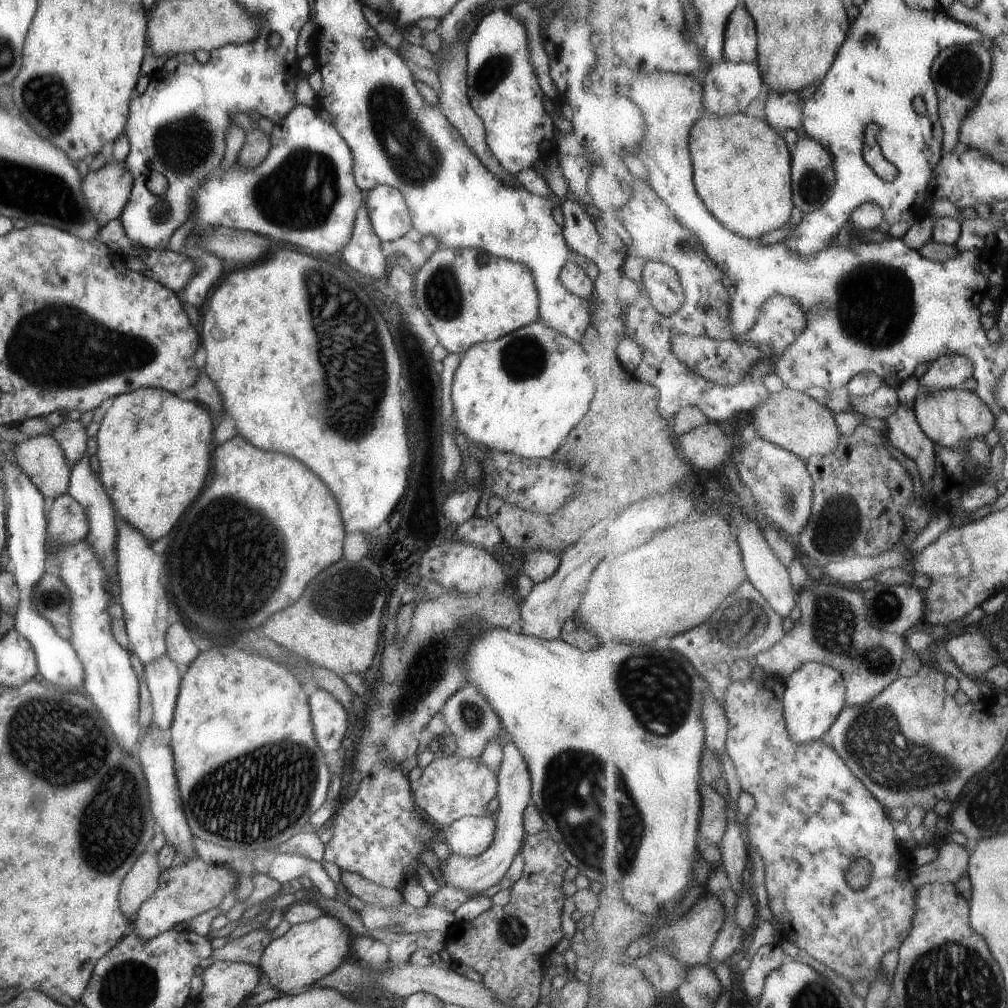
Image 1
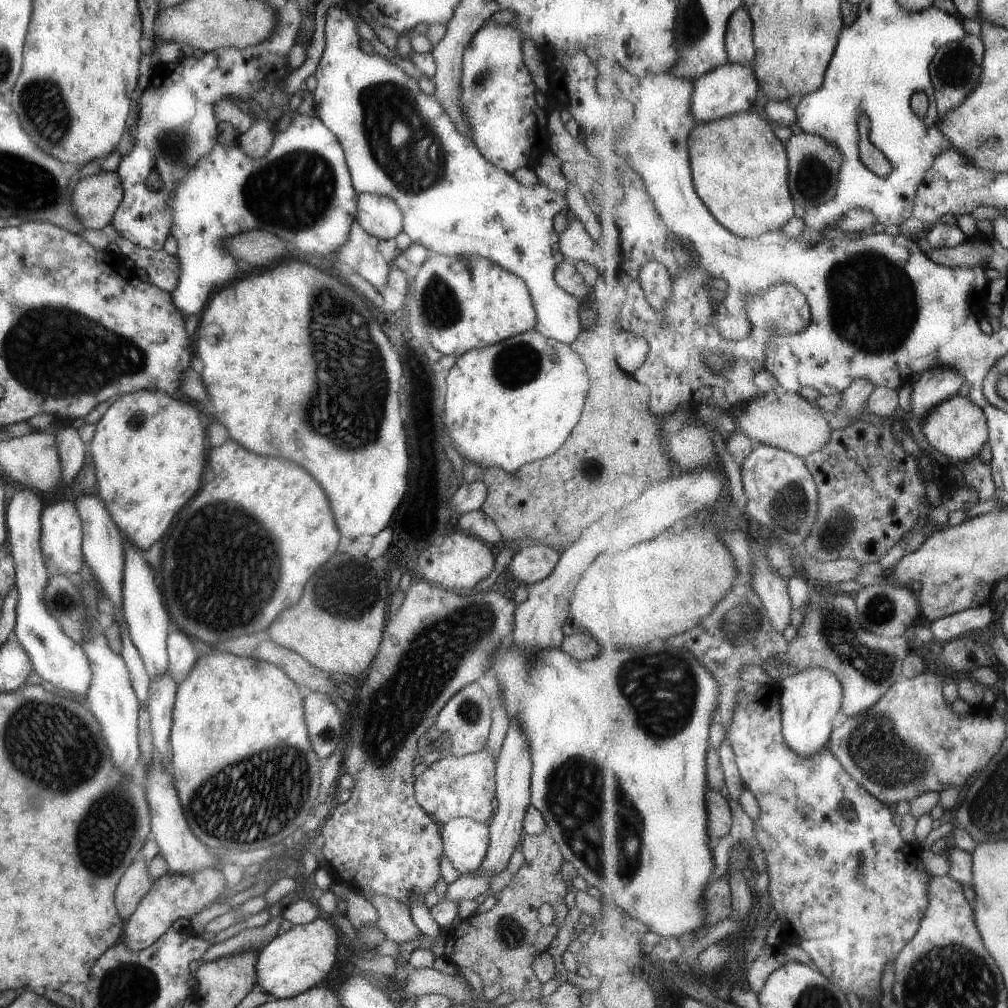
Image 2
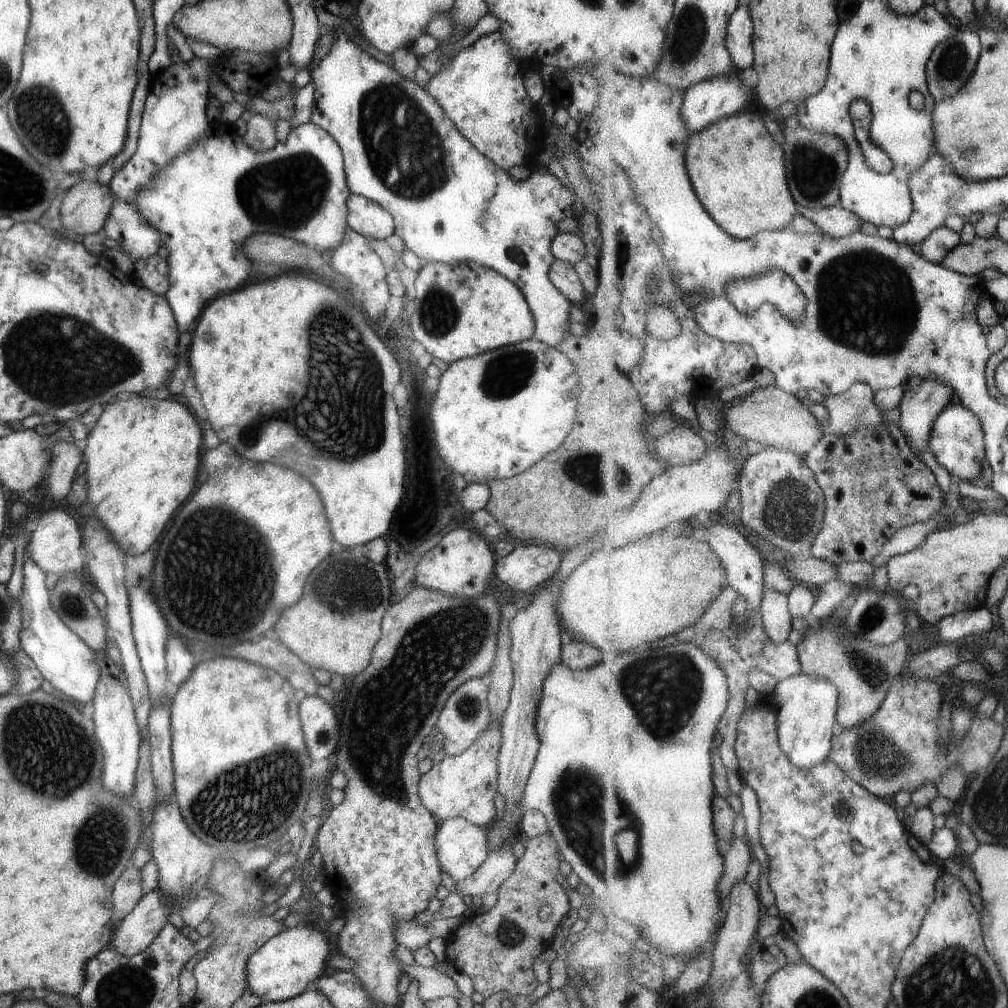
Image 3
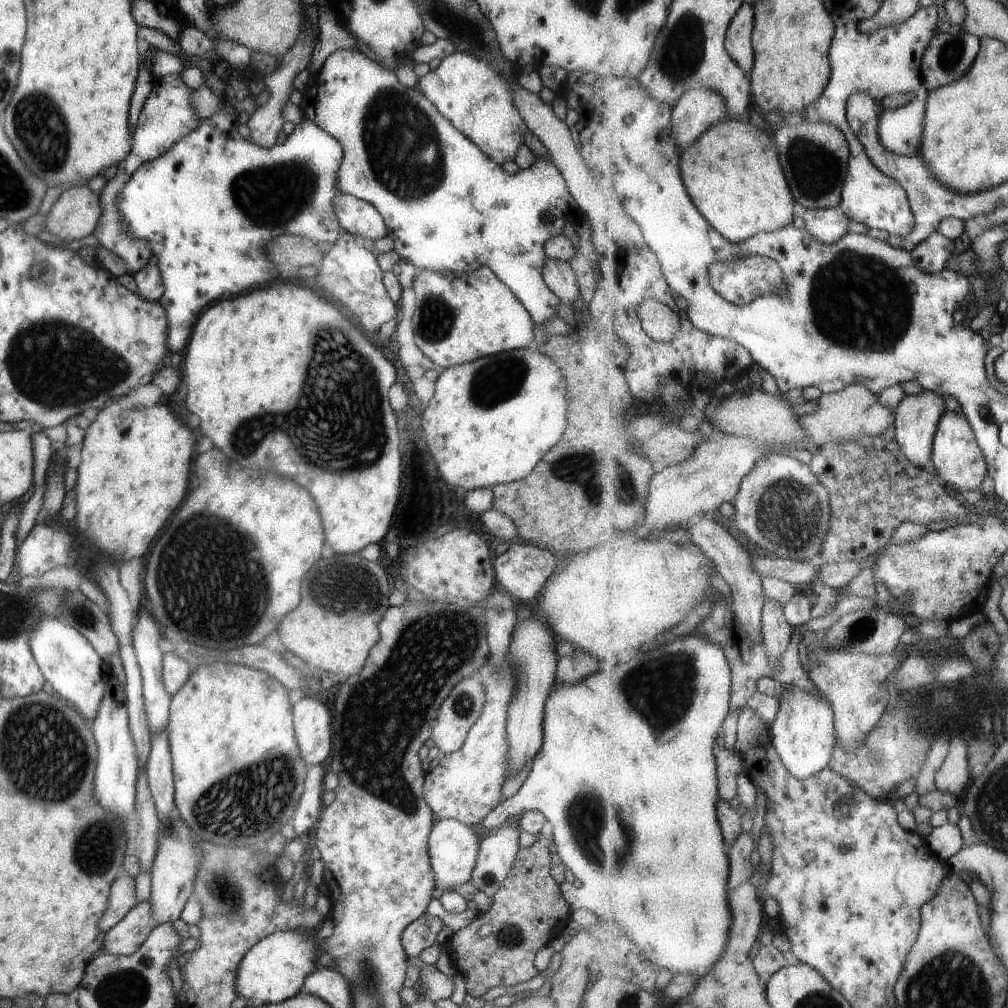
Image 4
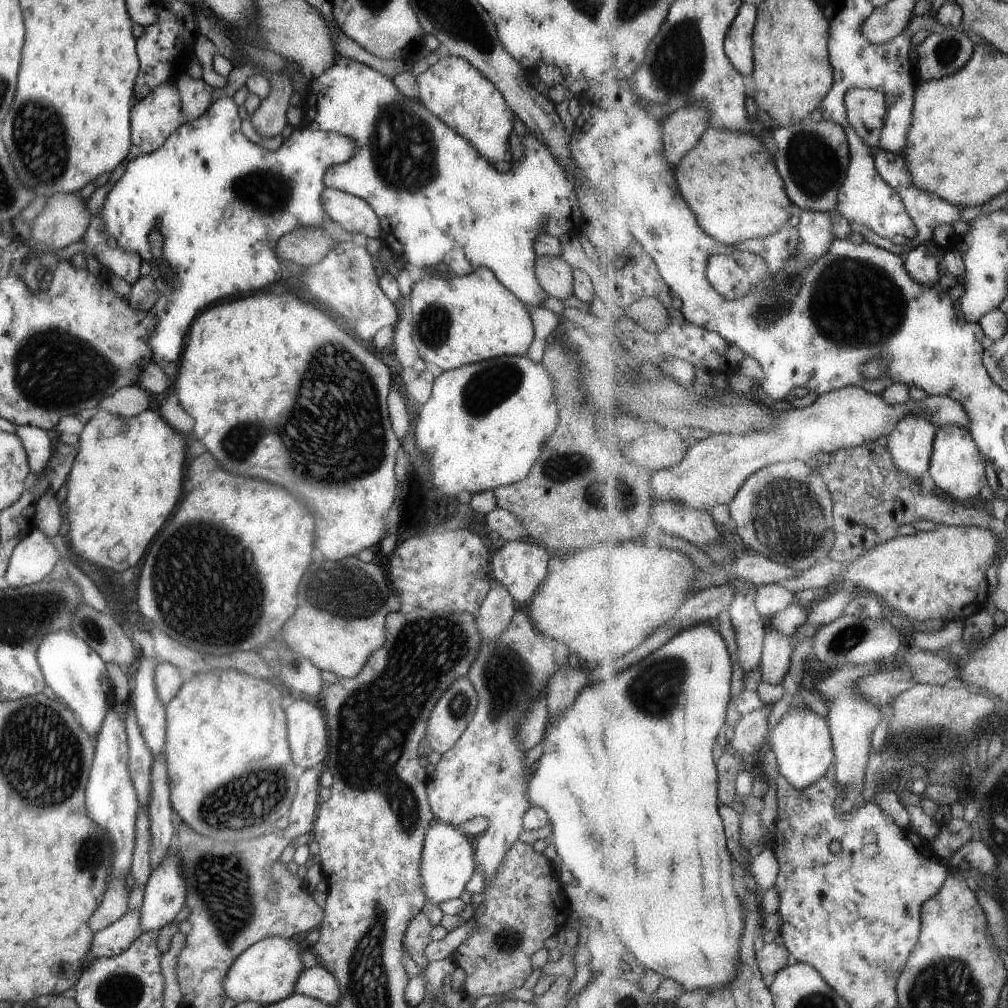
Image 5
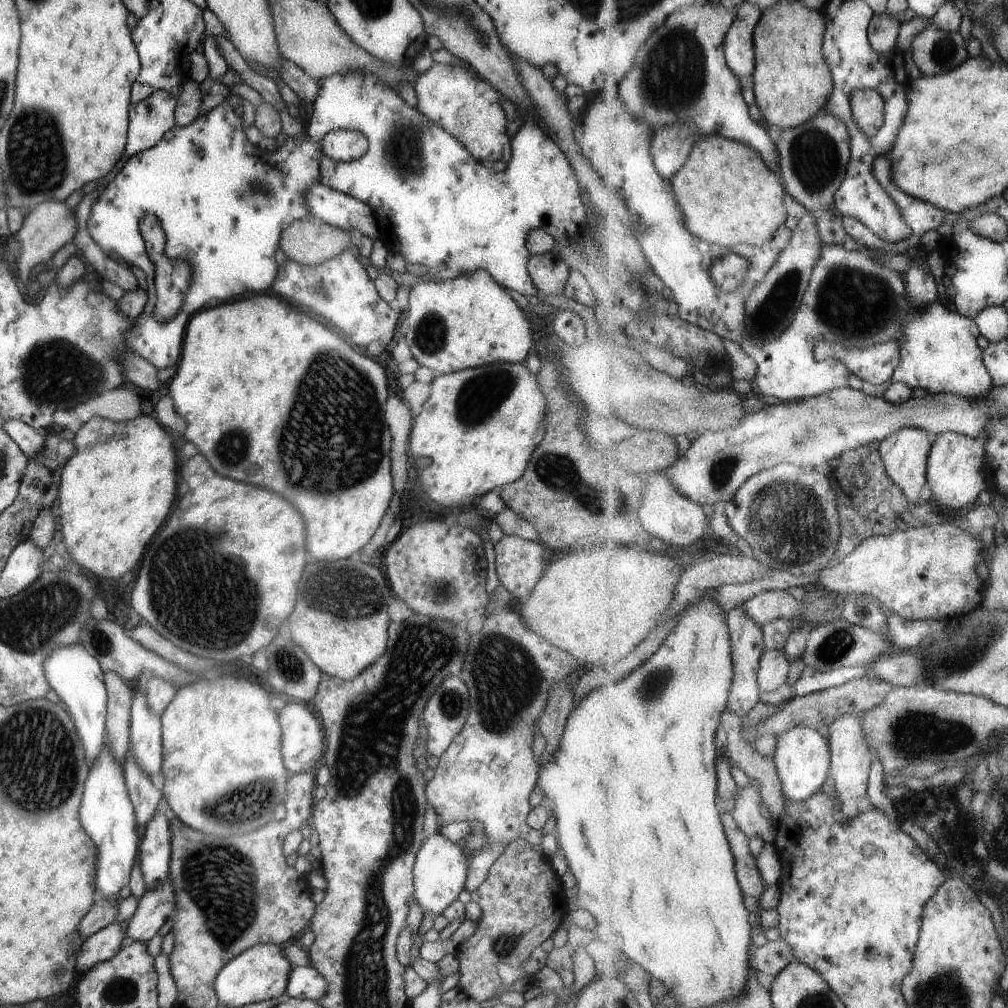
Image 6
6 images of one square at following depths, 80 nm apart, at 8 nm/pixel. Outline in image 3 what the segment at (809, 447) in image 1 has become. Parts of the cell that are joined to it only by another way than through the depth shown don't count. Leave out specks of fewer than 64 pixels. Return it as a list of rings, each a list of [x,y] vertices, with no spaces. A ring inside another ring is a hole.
[[[757,388],[742,401],[729,407],[722,416],[723,427],[733,429],[743,439],[755,440],[767,446],[791,451],[799,456],[807,456],[822,440],[824,426],[808,408],[808,403],[801,402],[797,396],[779,388]]]

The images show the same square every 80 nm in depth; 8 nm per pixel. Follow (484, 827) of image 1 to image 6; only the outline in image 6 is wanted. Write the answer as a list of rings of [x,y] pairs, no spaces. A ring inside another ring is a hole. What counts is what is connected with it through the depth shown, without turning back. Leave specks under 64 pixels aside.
[[[439,826],[433,834],[421,842],[412,868],[412,877],[414,886],[413,900],[418,902],[424,912],[438,916],[448,904],[451,904],[457,898],[457,894],[463,889],[470,858],[466,857],[461,843],[445,838],[439,832]]]

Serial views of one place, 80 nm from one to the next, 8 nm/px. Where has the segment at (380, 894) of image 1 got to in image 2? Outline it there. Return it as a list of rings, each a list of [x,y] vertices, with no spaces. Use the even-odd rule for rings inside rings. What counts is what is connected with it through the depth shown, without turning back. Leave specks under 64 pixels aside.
[[[371,893],[361,894],[375,908],[378,919],[372,926],[379,929],[384,938],[396,943],[407,942],[421,933],[413,925],[409,910],[405,906],[394,905],[392,898]]]

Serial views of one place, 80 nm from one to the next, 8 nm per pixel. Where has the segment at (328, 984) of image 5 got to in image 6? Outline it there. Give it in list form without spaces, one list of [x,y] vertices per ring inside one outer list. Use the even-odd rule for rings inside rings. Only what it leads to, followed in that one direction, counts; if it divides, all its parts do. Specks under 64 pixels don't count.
[[[313,965],[292,966],[286,982],[284,996],[317,1001],[326,993],[326,982]]]

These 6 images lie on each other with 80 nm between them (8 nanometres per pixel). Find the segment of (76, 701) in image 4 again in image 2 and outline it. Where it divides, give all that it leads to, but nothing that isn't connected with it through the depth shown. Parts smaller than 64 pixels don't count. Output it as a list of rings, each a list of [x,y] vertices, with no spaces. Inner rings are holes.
[[[27,487],[16,488],[7,502],[5,526],[9,554],[14,564],[14,587],[17,591],[15,618],[12,633],[24,648],[32,668],[48,688],[57,692],[86,694],[91,669],[85,653],[78,643],[73,642],[47,612],[43,602],[43,589],[49,574],[46,572],[44,558],[40,549],[41,500]]]

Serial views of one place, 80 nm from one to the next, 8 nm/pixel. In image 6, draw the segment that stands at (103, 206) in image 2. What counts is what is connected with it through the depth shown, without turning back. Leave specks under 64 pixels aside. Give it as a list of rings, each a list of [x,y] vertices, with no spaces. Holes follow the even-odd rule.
[[[51,199],[34,206],[14,236],[21,243],[14,265],[17,268],[15,274],[17,278],[22,282],[27,281],[41,263],[51,258],[65,242],[72,240],[75,231],[76,218],[74,217],[74,212],[65,205],[64,200]]]

